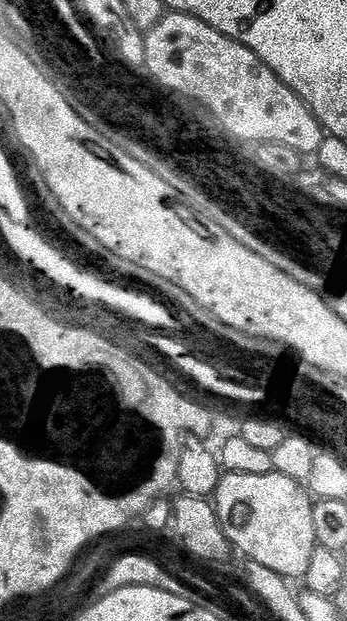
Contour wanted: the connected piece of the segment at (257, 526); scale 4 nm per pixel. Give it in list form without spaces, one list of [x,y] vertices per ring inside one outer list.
[[[275,470],[263,477],[225,473],[211,496],[211,502],[217,508],[223,533],[236,550],[238,547],[246,555],[246,560],[267,565],[267,569],[275,569],[275,573],[290,581],[297,581],[305,576],[307,565],[311,565],[311,553],[315,553],[319,544],[315,537],[314,500],[302,484],[291,481],[291,477],[283,477]]]

